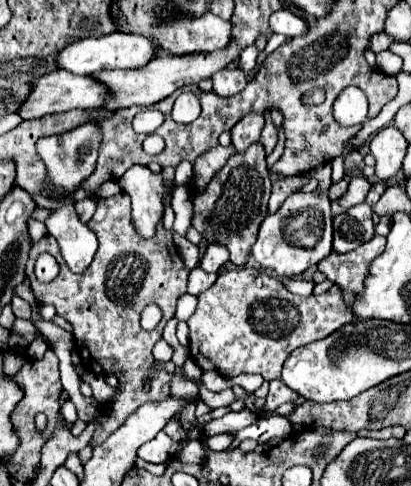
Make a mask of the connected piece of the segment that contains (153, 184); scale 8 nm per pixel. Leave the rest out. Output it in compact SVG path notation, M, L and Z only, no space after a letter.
M134 165L120 177L118 185L132 199L132 223L142 219L140 225L136 225L136 231L142 237L152 237L156 223L164 213L162 199L166 193L166 183L162 175L152 173L144 165Z

